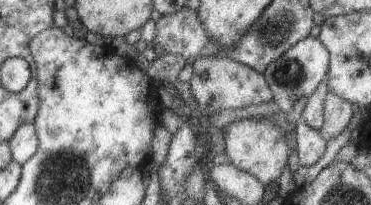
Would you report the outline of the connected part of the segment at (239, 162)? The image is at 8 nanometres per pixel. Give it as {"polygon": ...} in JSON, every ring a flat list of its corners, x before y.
{"polygon":[[252,117,235,120,226,125,224,141,226,142,226,154,229,163,246,173,254,175,260,183,267,188,276,184,278,179,286,176,289,164,289,150,286,138,282,135,282,129,272,125,268,119]]}

